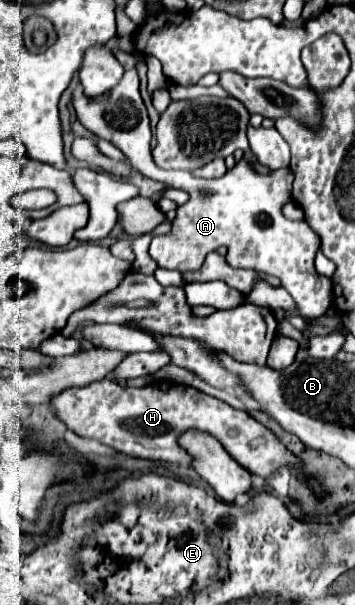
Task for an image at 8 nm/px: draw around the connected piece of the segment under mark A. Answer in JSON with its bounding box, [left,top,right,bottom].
[150,158,332,318]

